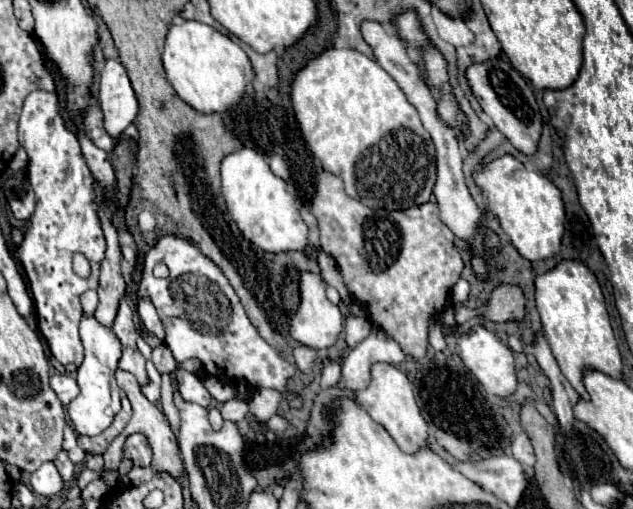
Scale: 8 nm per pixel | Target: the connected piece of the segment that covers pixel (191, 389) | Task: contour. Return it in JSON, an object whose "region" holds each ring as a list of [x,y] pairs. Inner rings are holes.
{"region":[[[175,368],[175,378],[179,384],[179,392],[187,402],[195,402],[199,406],[209,406],[211,404],[211,394],[203,386],[201,378],[193,372],[187,372],[183,368]]]}

